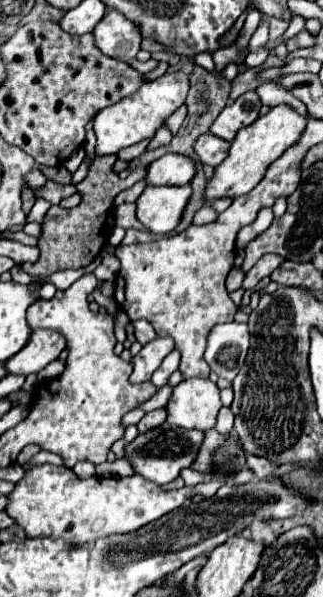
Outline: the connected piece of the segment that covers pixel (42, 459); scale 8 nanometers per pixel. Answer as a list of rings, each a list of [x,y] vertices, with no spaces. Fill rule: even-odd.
[[[40,451],[40,453],[36,453],[26,465],[24,465],[24,469],[28,471],[32,465],[36,467],[36,465],[46,465],[46,463],[52,463],[52,465],[62,465],[62,459],[58,457],[58,455],[54,455],[54,453],[48,453],[48,451]]]

